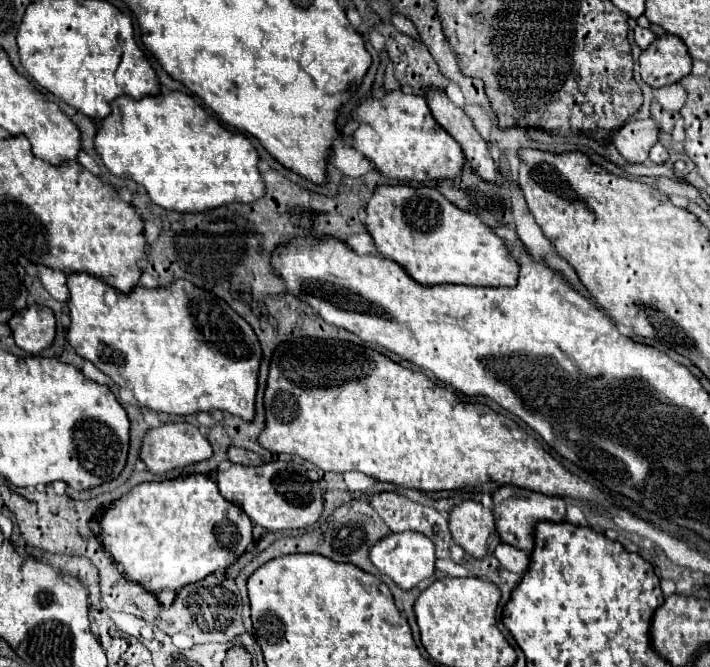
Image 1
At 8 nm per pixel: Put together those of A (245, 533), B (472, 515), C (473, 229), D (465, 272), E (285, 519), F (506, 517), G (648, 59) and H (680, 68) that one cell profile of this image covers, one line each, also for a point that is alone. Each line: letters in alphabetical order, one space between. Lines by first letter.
A
B
C D
E
F
G H

